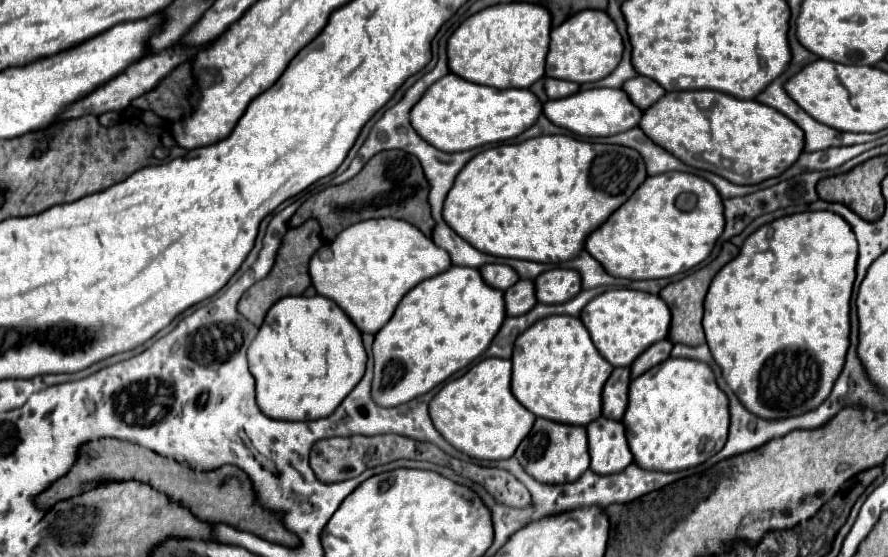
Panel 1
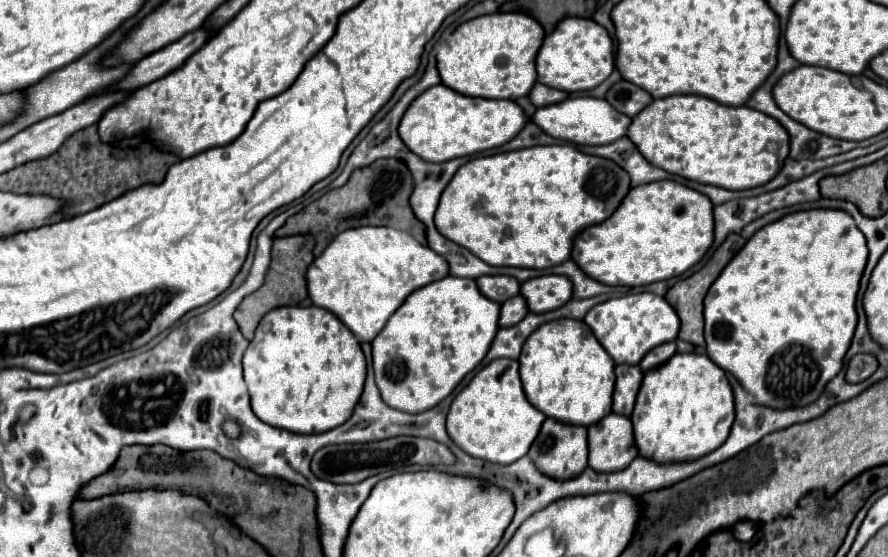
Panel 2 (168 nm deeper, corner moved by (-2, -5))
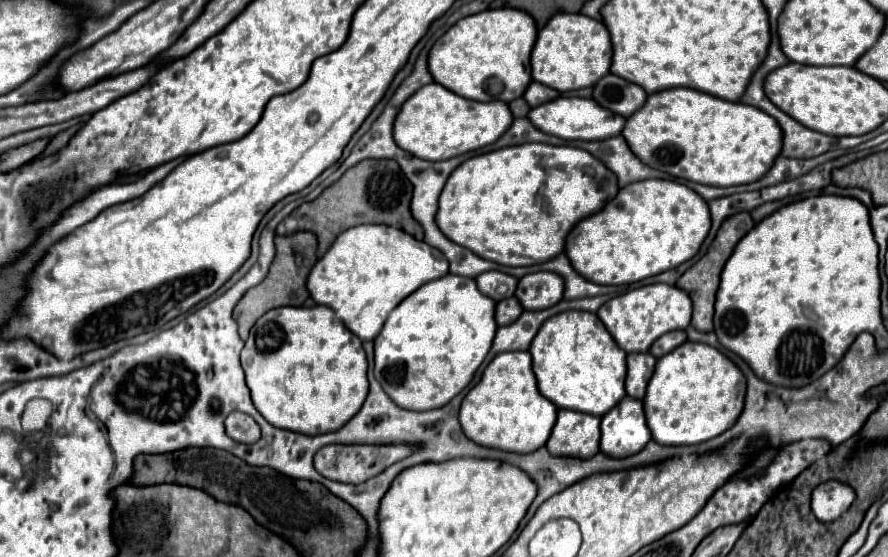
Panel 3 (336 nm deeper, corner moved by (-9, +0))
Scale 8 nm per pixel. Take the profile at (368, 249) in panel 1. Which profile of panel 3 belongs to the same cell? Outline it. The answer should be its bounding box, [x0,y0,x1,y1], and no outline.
[308,225,448,341]

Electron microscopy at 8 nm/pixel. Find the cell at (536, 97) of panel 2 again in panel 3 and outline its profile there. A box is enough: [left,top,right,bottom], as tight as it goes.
[524,81,560,107]

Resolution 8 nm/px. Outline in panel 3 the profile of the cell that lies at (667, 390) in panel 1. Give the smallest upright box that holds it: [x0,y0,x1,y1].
[644,341,746,445]

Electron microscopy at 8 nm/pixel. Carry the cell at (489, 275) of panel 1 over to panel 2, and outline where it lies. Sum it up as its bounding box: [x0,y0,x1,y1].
[475,276,519,304]

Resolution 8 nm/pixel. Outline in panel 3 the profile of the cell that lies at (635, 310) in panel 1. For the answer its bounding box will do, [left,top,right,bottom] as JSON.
[598,283,692,353]

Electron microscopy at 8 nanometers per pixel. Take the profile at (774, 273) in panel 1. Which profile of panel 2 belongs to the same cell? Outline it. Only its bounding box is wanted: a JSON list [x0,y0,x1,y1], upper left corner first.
[705,210,867,406]

